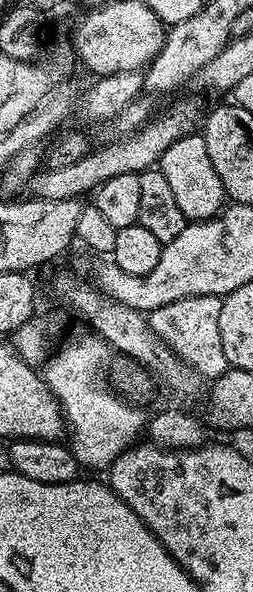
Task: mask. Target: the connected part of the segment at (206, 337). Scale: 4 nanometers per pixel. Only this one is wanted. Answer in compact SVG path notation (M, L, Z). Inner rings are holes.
M185 296L185 300L173 300L165 308L150 311L149 321L153 332L169 344L172 352L185 364L189 364L204 379L219 378L229 369L225 360L225 347L221 344L221 304L217 296Z

